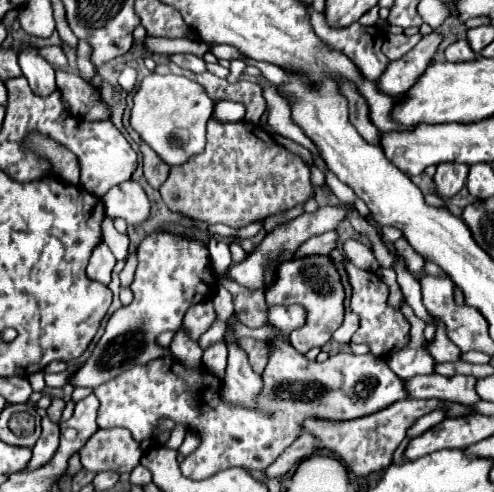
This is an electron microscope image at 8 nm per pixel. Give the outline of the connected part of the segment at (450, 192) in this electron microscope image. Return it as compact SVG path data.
M438 164L434 176L438 196L442 200L450 200L452 196L456 196L466 184L466 176L468 176L468 166L464 164Z

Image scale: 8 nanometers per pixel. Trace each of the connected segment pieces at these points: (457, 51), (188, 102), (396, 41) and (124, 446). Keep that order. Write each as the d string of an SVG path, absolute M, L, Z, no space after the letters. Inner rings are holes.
M458 40L458 42L450 44L444 54L446 54L448 62L466 62L466 60L474 60L476 58L476 54L472 52L468 40Z
M150 74L140 82L132 102L130 126L138 132L140 140L144 140L166 164L184 164L204 150L206 122L212 116L214 102L200 84L174 74Z
M398 34L398 36L388 36L388 40L384 42L384 54L390 60L400 60L404 54L408 54L418 42L422 40L422 34L416 36L406 36L406 34Z
M98 428L84 448L78 452L80 462L88 472L132 472L142 458L140 444L124 428Z

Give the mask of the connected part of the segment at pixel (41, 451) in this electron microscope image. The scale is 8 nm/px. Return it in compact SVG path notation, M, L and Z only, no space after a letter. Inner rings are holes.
M44 416L44 418L42 418L42 434L40 434L38 442L36 442L34 448L32 448L34 456L32 456L32 460L28 462L28 468L26 468L26 470L30 470L30 468L40 468L40 464L46 464L46 460L54 456L54 452L56 452L56 448L58 448L58 434L60 434L58 426L56 426L54 422L50 422L48 416Z

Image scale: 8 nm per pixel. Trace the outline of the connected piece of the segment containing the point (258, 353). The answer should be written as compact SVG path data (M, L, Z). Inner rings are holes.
M242 338L240 344L244 344L244 350L248 352L250 360L252 360L252 368L260 374L266 364L268 364L268 356L270 356L270 350L266 346L266 342L262 340L254 340L254 338Z

